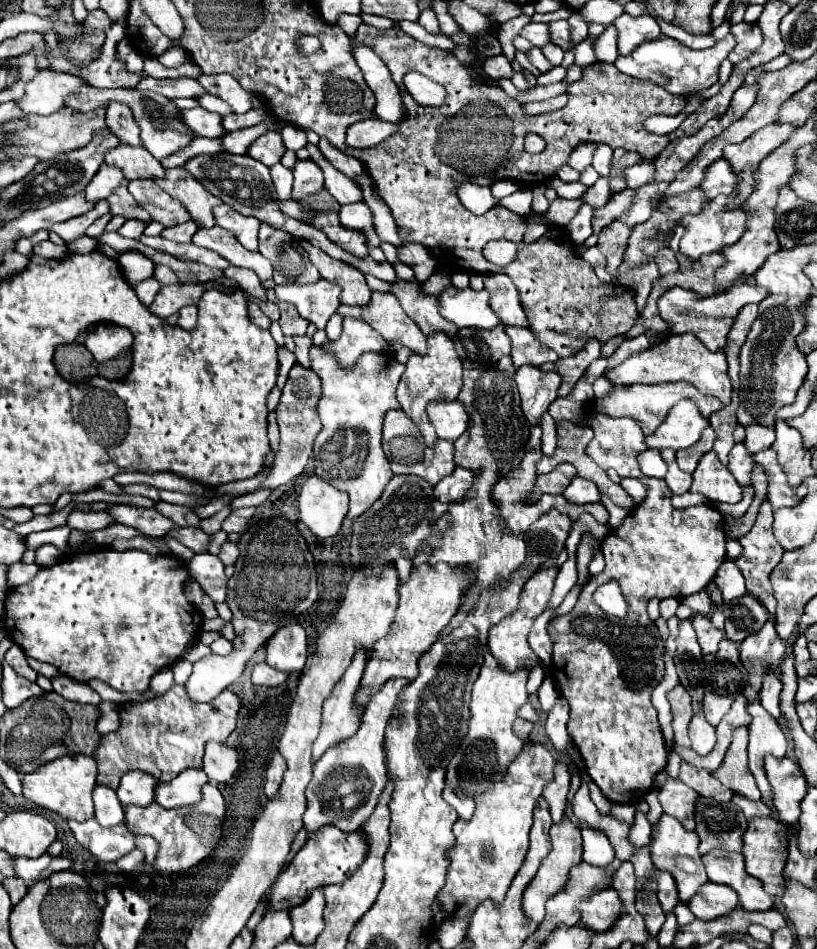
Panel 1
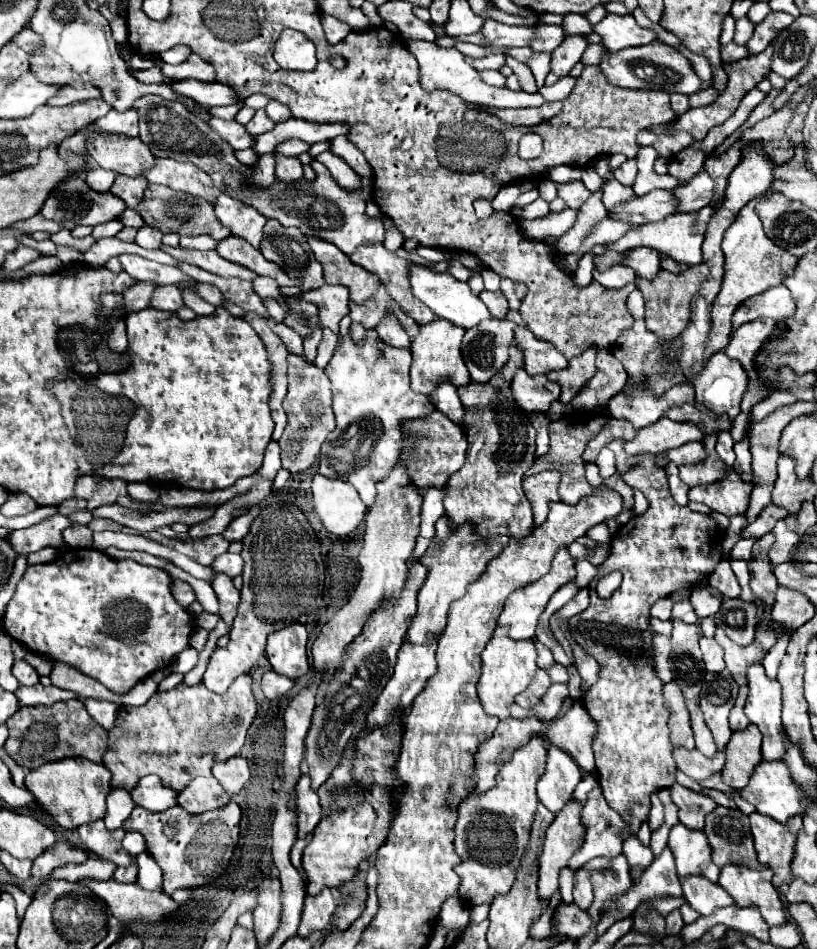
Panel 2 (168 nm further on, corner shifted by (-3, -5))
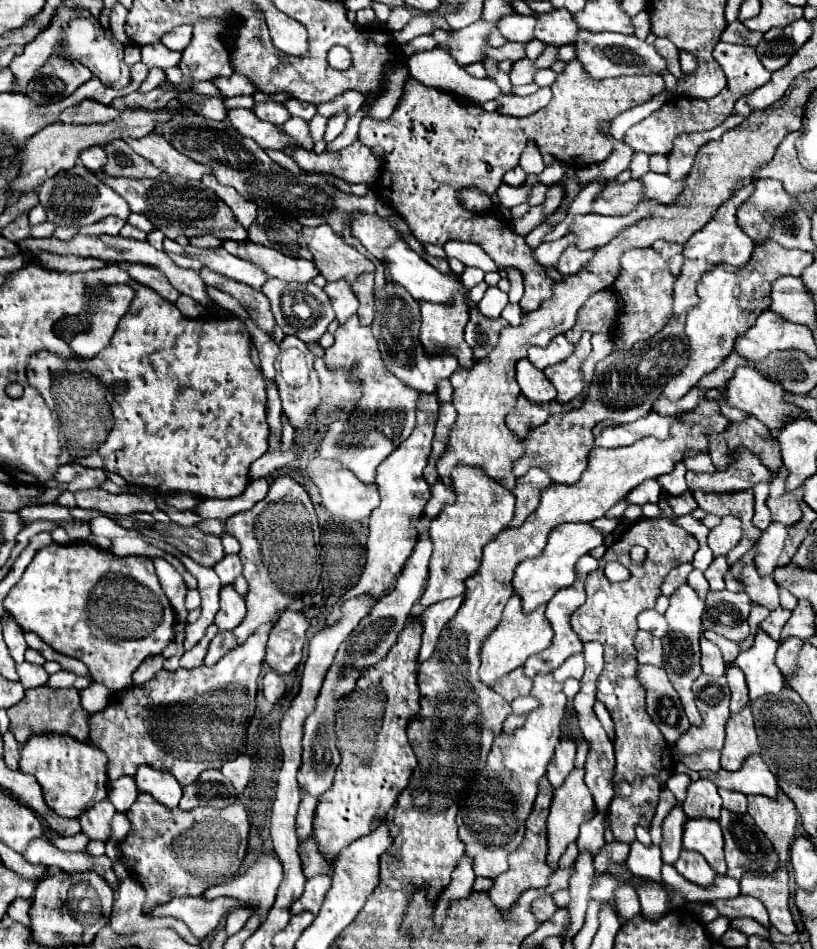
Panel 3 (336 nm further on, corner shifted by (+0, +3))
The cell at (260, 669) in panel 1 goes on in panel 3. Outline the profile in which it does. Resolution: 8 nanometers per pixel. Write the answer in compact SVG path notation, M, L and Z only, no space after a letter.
M268 671L264 675L264 679L262 679L262 691L264 691L264 695L266 695L266 699L270 703L276 703L284 695L284 691L286 691L284 677L274 673L274 671Z

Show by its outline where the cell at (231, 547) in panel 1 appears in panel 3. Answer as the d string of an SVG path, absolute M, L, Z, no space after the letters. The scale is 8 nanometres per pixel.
M224 555L224 559L214 565L214 571L218 573L222 585L230 585L242 573L240 557L238 555Z

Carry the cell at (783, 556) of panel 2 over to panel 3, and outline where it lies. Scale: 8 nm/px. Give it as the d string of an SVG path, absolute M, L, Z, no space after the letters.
M770 523L768 529L762 533L762 537L756 541L758 553L756 553L754 561L756 561L756 569L760 569L760 573L772 575L772 571L778 565L780 553L784 549L786 537L788 537L788 531L784 525Z

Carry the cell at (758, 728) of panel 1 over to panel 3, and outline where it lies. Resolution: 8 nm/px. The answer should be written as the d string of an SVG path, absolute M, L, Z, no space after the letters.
M758 631L754 637L754 645L748 651L742 651L734 661L746 675L750 703L756 703L760 697L780 695L782 691L784 681L774 665L776 649L778 641L770 639L764 631Z

